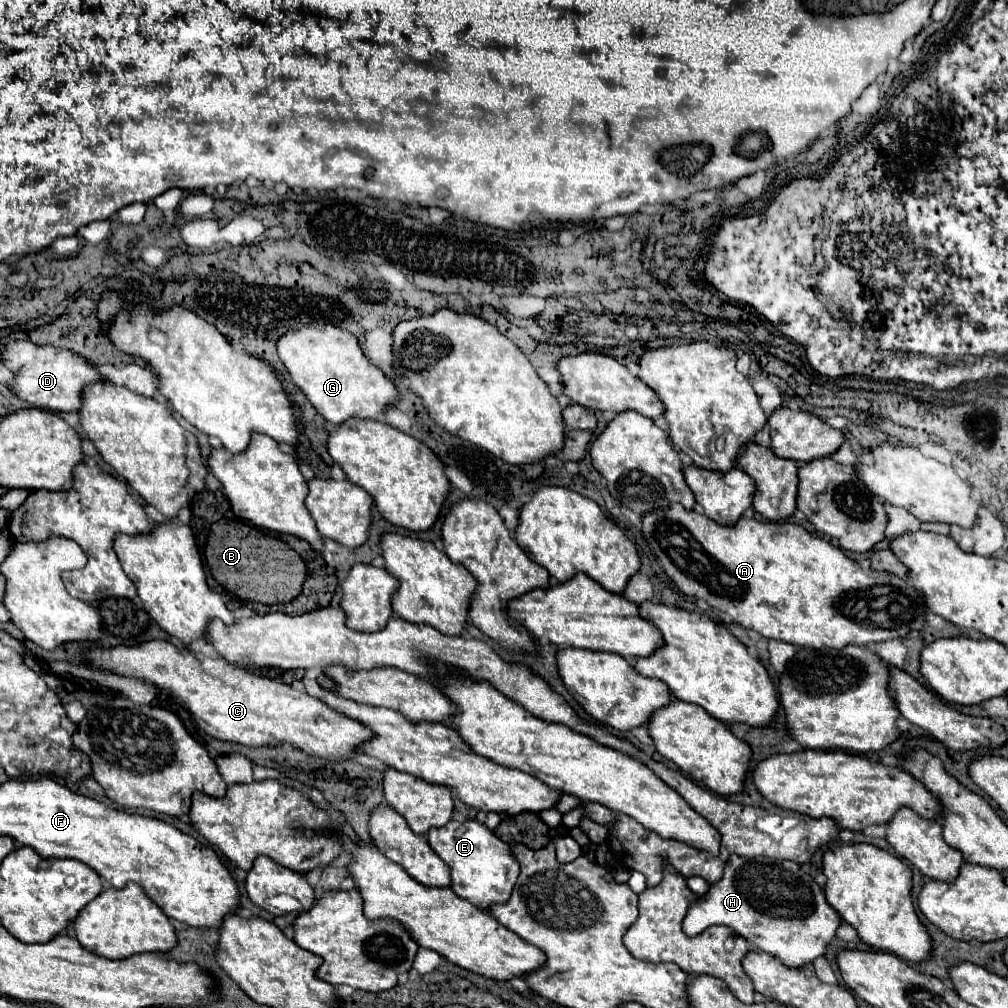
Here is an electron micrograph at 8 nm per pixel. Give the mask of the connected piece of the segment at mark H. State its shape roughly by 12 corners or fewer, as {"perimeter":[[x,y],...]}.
{"perimeter":[[733,855],[689,907],[803,967],[839,923],[797,863]]}

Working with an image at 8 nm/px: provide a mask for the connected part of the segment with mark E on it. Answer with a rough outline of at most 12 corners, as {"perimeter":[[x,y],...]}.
{"perimeter":[[471,819],[431,827],[451,889],[487,909],[511,897],[519,863]]}

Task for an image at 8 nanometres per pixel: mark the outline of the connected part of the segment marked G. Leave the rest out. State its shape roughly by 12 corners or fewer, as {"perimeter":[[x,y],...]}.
{"perimeter":[[287,329],[277,353],[333,425],[379,419],[399,397],[357,337]]}

